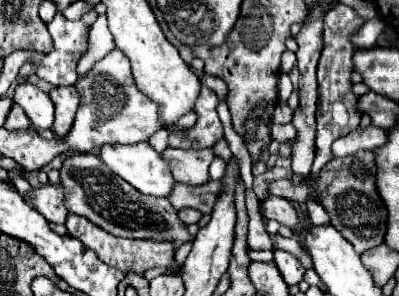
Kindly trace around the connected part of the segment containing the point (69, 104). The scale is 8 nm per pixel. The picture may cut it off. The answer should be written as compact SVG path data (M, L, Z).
M56 87L50 91L50 99L56 105L56 117L54 117L54 133L58 137L64 137L74 123L76 111L78 111L78 91L76 87Z

